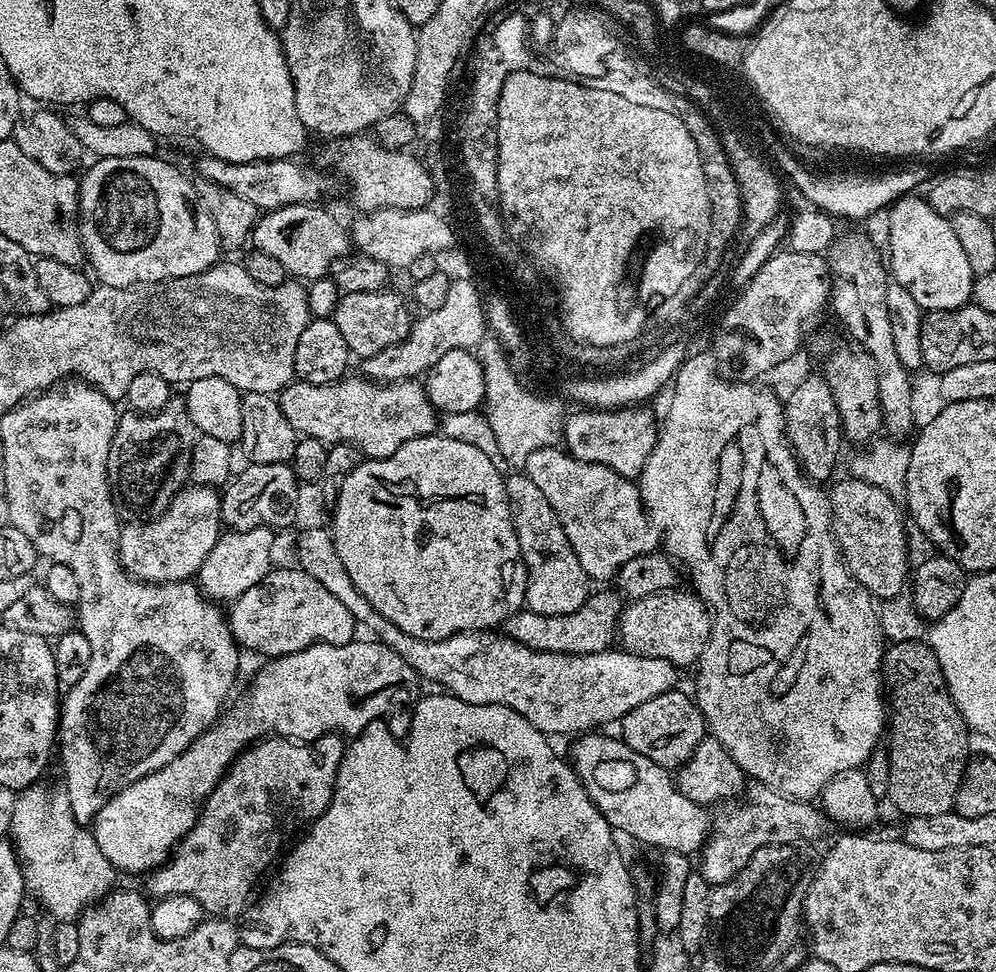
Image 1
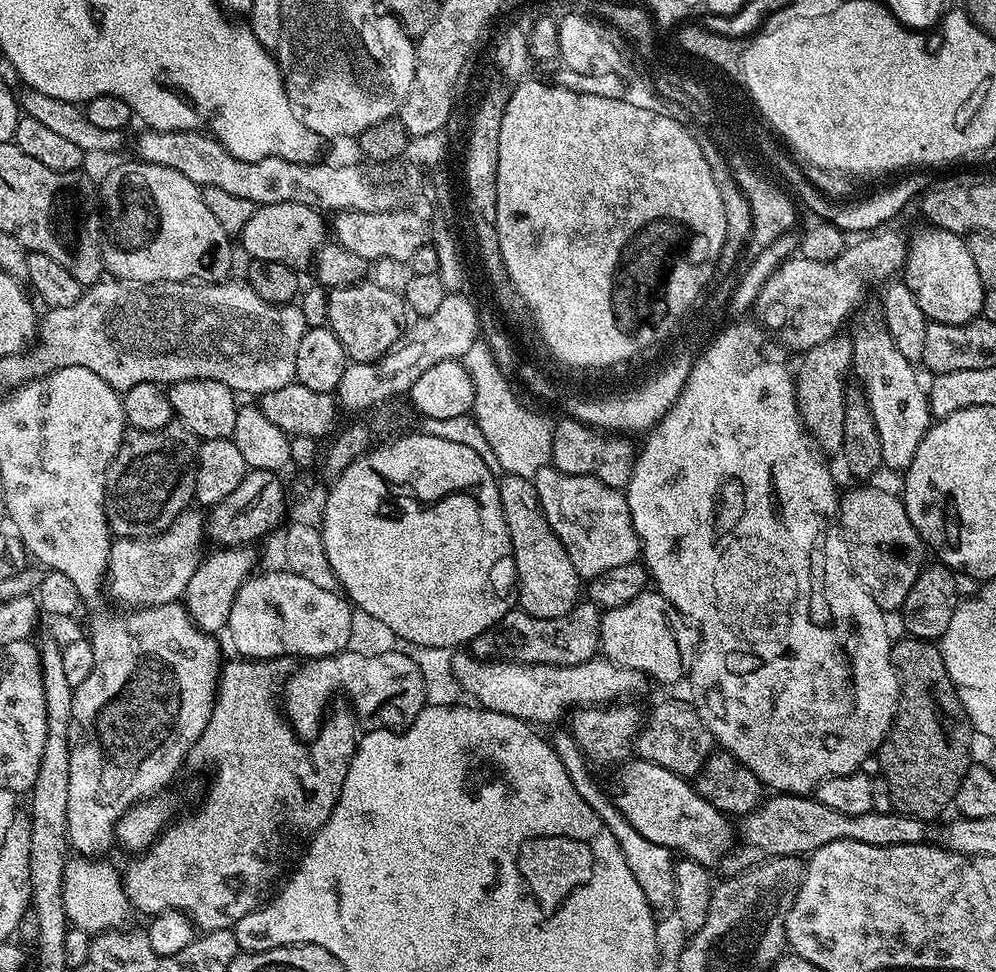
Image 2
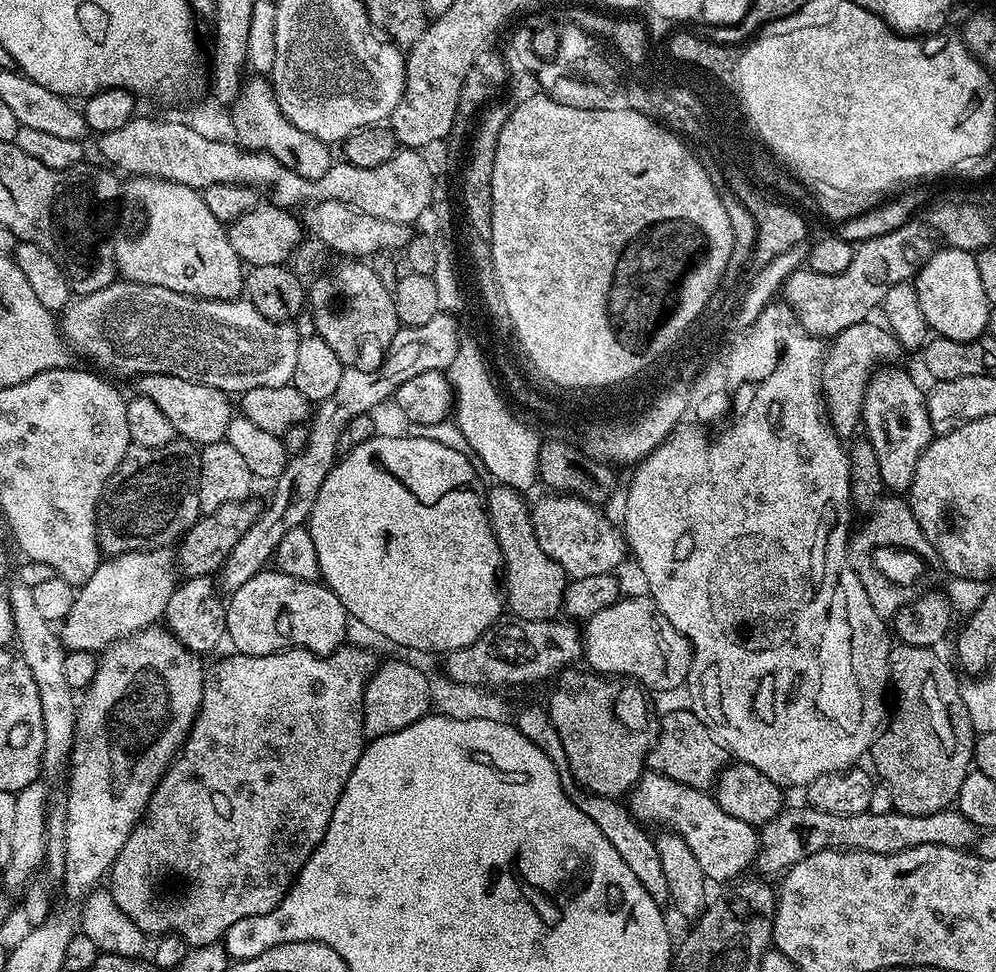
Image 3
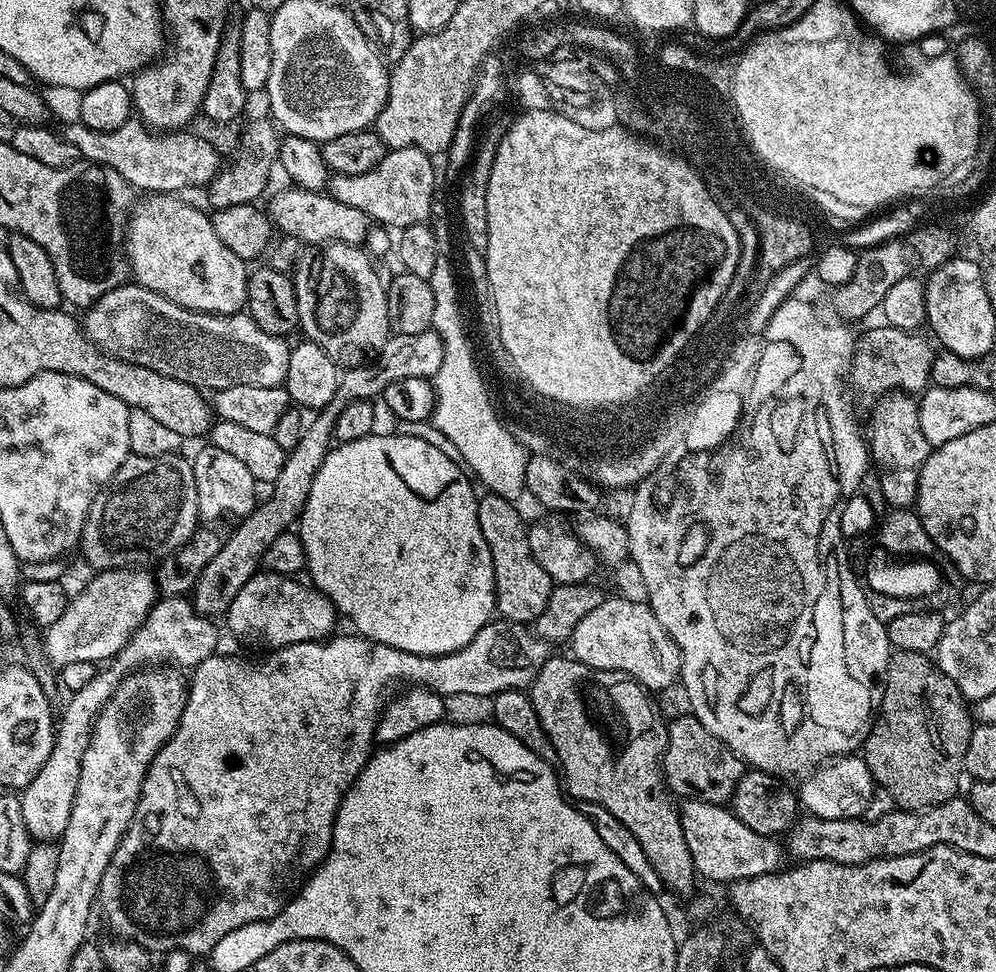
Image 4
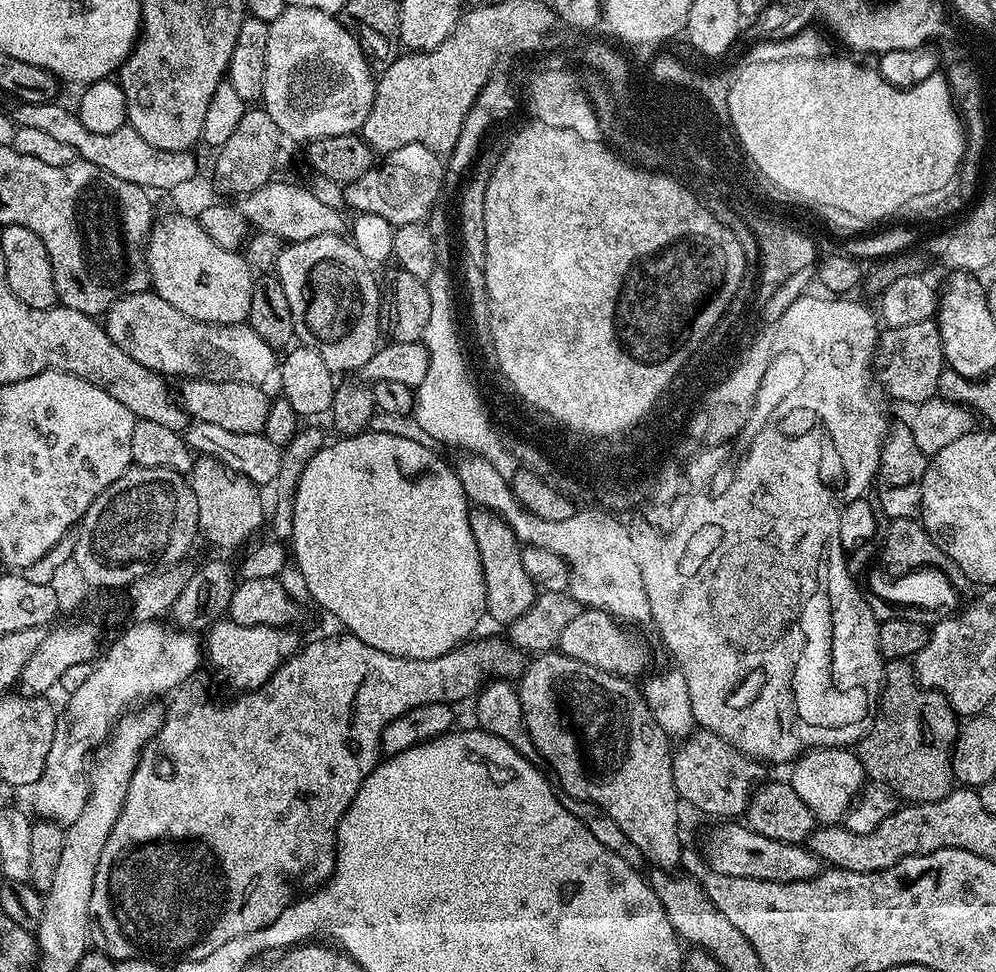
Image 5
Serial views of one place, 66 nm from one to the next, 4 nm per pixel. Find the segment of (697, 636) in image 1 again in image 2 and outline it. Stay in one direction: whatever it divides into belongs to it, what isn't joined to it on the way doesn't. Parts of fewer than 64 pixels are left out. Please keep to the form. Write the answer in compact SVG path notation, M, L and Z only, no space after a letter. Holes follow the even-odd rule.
M645 590L630 602L609 608L600 617L600 647L603 659L623 668L644 673L660 684L676 684L687 677L700 647L700 634L680 615L663 594Z

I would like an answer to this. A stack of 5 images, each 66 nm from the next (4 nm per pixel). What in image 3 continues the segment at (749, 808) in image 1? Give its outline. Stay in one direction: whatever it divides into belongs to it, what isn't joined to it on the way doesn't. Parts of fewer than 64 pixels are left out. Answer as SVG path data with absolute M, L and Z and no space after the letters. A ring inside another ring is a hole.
M811 806L785 807L769 824L759 829L760 851L756 853L755 867L764 872L783 874L802 858L818 854L822 850L840 849L841 852L869 852L870 854L894 854L927 844L971 849L978 840L978 829L955 807L942 812L915 816L898 811L886 814L859 812L858 814L830 814Z

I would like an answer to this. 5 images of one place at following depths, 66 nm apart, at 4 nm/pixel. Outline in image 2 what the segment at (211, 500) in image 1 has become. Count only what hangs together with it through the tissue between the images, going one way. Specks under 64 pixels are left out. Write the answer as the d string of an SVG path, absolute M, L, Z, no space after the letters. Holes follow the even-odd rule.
M186 511L168 529L146 540L117 539L108 555L110 588L117 605L129 609L147 608L153 604L179 601L188 588L194 570L200 565L200 547L206 544L206 516L203 511Z

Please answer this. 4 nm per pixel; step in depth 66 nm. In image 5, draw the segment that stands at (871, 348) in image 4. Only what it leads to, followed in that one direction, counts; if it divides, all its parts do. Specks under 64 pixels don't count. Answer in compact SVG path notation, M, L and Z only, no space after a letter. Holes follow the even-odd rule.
M935 319L914 326L888 328L878 340L878 384L898 400L915 406L937 395L938 378L945 370L940 325Z

